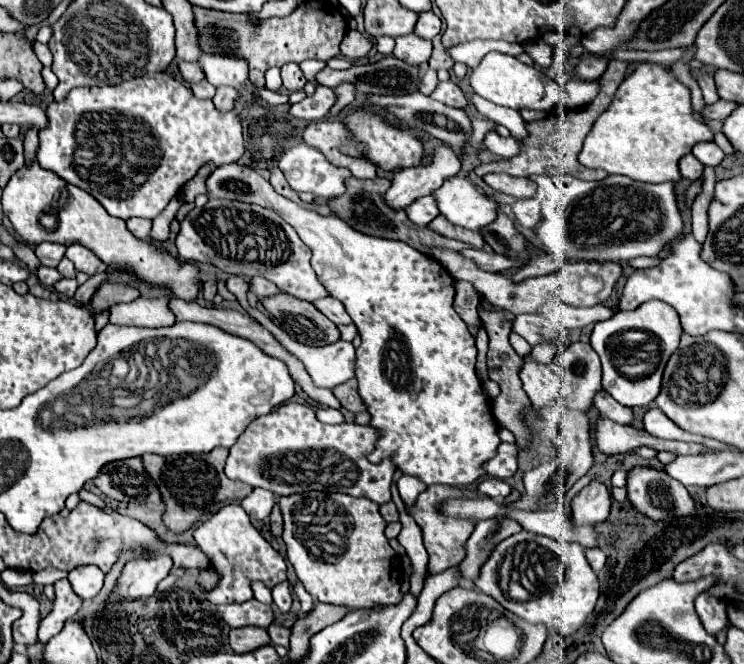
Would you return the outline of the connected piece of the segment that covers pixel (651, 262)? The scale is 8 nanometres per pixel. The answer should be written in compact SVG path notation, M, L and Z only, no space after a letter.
M658 256L655 257L638 257L628 262L628 265L635 269L650 268L658 265L661 258Z

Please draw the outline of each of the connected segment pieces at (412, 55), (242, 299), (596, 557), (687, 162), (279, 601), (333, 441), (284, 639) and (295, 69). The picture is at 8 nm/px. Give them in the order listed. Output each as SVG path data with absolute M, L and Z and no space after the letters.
M416 33L396 37L394 57L404 59L406 63L412 63L412 65L422 65L424 61L430 59L430 55L432 55L432 43L426 39L420 39Z
M230 275L230 277L226 279L226 287L230 289L230 293L234 293L234 295L236 295L238 303L240 303L244 309L248 309L246 293L248 293L250 281L248 281L248 279L244 279L244 277L234 277L234 275Z
M586 549L586 559L588 559L588 563L590 563L590 567L594 569L594 571L600 571L602 567L604 567L604 563L606 563L606 555L602 553L602 549Z
M686 155L680 159L680 173L684 179L694 181L704 173L704 165L694 155Z
M284 581L284 583L278 583L274 589L272 589L272 595L274 595L274 603L276 607L286 613L292 605L292 593L290 593L290 581Z
M284 403L264 417L256 417L238 441L230 447L226 459L226 475L240 479L250 487L262 487L276 495L304 493L304 491L338 491L352 497L366 497L378 505L390 501L392 475L396 467L392 461L370 463L366 455L374 449L378 435L370 425L340 423L324 425L316 419L314 409L300 403Z
M270 625L268 633L270 633L270 639L272 639L272 645L284 645L284 647L288 647L290 629L286 629L282 625Z
M288 63L282 67L282 84L290 92L302 90L306 77L298 63Z

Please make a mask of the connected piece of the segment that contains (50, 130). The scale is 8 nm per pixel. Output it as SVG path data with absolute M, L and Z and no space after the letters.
M148 73L148 75L142 75L142 77L136 77L132 81L124 81L116 87L78 87L78 89L72 89L66 99L62 99L60 103L52 101L48 107L48 127L40 129L40 147L38 147L38 161L44 169L50 169L50 171L56 171L62 179L66 179L68 183L88 191L90 195L94 195L102 205L104 209L108 211L108 215L112 217L118 217L118 219L130 219L130 217L146 217L146 219L154 219L158 213L164 211L164 207L168 205L168 201L172 197L176 197L180 193L180 189L198 173L198 169L204 165L204 163L214 163L216 167L220 165L228 165L228 163L236 163L242 155L244 155L244 137L242 137L242 125L240 125L240 117L236 115L236 111L218 111L216 105L212 103L212 99L198 99L194 97L194 93L182 85L182 81L178 81L176 77L168 75L168 73Z

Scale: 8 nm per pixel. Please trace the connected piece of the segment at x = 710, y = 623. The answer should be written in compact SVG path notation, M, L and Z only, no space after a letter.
M706 593L698 595L696 613L700 615L700 621L706 627L706 631L712 635L718 635L728 625L726 603L722 599L716 599L714 595L706 595Z

